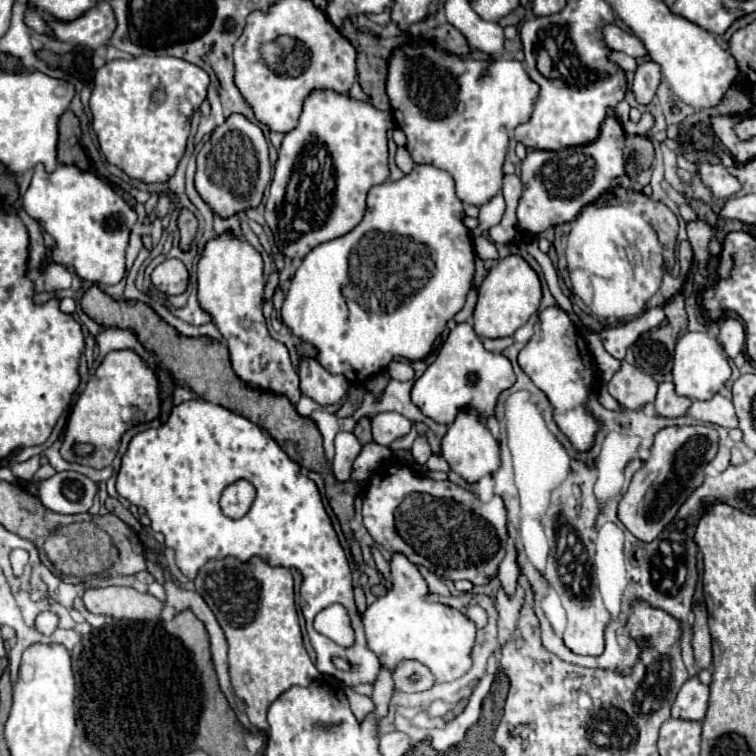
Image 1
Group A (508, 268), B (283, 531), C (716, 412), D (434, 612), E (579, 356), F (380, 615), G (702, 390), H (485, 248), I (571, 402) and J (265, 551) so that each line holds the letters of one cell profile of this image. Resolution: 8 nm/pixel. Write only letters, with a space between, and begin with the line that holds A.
A
B J
C
D F
E I
G
H

